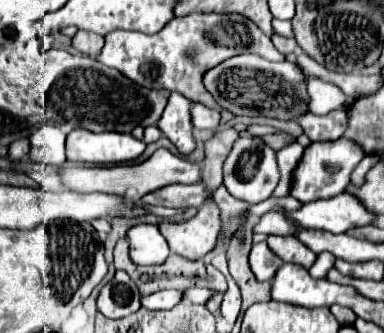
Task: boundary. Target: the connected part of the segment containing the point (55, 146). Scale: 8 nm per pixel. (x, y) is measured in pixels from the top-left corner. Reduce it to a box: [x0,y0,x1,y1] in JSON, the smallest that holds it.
[29,124,65,166]

